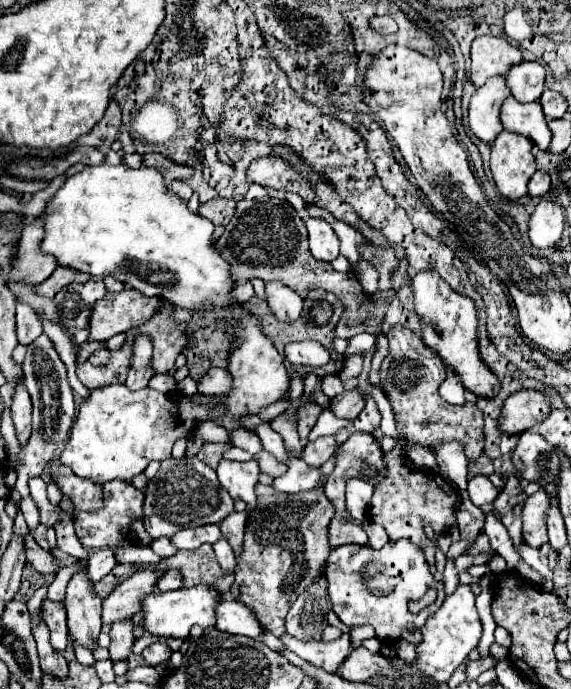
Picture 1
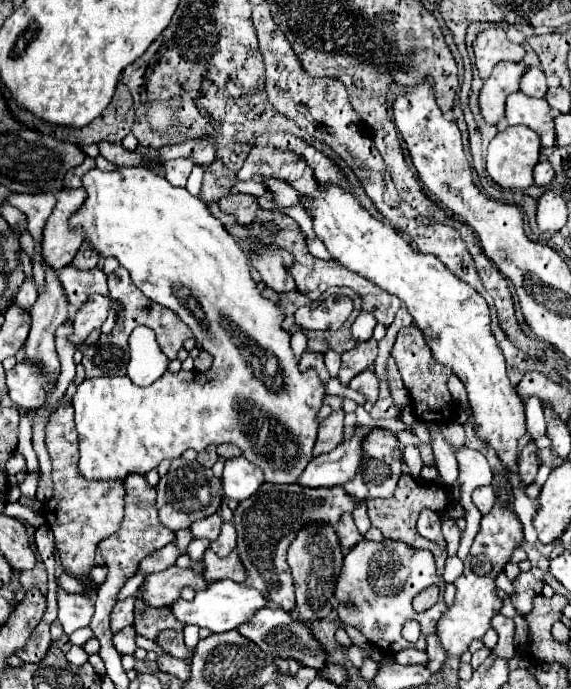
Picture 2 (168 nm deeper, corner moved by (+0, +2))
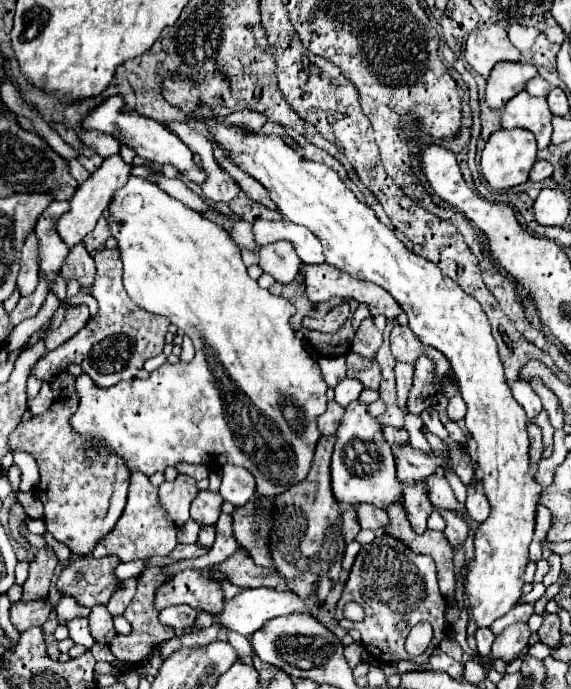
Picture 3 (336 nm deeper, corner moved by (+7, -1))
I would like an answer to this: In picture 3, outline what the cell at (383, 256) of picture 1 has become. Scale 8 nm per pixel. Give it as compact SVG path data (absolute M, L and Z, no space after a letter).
M178 77L164 79L164 97L170 105L180 107L188 113L194 113L206 125L206 129L210 133L210 141L214 141L222 149L226 149L232 155L232 163L236 163L242 171L246 171L248 175L258 179L268 189L272 201L278 205L278 211L288 221L308 227L322 241L324 257L326 257L328 265L334 265L336 269L348 273L354 279L370 281L370 283L376 283L382 289L386 289L396 299L396 303L402 307L402 311L408 315L408 325L414 331L414 335L424 345L438 349L450 361L452 373L460 385L460 395L468 407L466 417L464 417L466 431L478 445L476 461L482 469L484 493L492 507L490 517L484 523L480 523L480 527L476 531L474 559L472 559L472 563L468 563L468 575L464 579L464 589L466 589L468 603L470 603L470 617L476 622L477 628L490 626L488 624L493 622L493 617L504 615L510 609L510 605L514 605L520 597L520 589L524 585L522 575L528 565L528 545L534 535L536 505L540 501L542 489L532 479L532 467L530 467L530 459L528 459L530 441L526 435L526 413L524 413L522 405L510 393L510 387L506 385L502 361L496 351L496 341L492 337L488 317L484 315L480 303L472 295L468 295L464 289L460 289L452 279L448 279L448 275L442 275L442 271L438 269L436 263L408 251L406 245L394 235L394 231L390 231L386 225L382 225L376 219L374 211L366 203L358 201L356 195L342 183L338 173L332 171L330 167L326 167L322 163L300 159L300 155L292 147L288 147L282 141L282 137L278 137L278 135L256 135L256 133L246 135L238 127L214 121L210 117L210 111L198 107L198 103L196 103L198 91L192 81L178 79Z

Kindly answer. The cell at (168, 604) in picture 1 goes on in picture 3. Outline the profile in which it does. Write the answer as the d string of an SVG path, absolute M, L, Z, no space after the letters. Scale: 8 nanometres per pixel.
M258 587L258 589L244 589L242 593L234 595L232 599L224 599L222 611L214 615L214 621L222 629L230 629L244 637L250 637L252 631L258 631L272 617L290 615L290 613L316 613L318 609L320 609L320 603L316 603L316 599L304 601L304 599L298 599L296 595L292 595L292 591L288 591L288 589L278 591L278 589L270 589L270 587Z

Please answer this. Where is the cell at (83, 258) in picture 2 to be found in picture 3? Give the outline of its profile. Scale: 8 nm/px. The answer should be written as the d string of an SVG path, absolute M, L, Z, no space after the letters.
M100 217L98 219L98 223L96 223L96 227L84 237L84 247L88 249L88 253L94 253L94 251L98 251L104 243L106 243L106 239L108 239L110 235L108 235L108 225L104 223L104 217Z

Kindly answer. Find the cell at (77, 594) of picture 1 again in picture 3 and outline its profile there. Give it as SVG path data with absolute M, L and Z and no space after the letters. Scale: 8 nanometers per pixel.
M76 393L56 399L44 415L32 417L16 427L10 447L12 451L30 453L40 467L36 497L44 505L46 531L56 541L68 545L74 555L88 555L96 543L106 539L116 527L126 505L130 471L116 459L116 455L100 455L100 451L80 447L80 439L76 439L76 433L68 423L76 407Z

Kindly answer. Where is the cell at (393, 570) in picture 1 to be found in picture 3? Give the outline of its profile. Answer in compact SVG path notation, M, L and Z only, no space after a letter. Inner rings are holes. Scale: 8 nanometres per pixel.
M378 535L372 543L364 545L360 553L354 559L354 565L350 569L350 575L344 583L342 597L336 607L336 619L344 629L358 629L362 635L364 649L378 659L380 663L398 663L398 661L412 661L418 665L426 665L432 651L438 647L442 637L448 635L446 621L444 621L444 607L446 601L442 593L438 591L436 581L436 567L430 555L418 555L410 551L402 541L390 537L390 535ZM348 601L356 601L364 607L366 619L362 623L350 623L342 615L342 607ZM400 621L406 621L406 627L402 631L396 629ZM420 621L428 621L434 629L434 637L428 645L428 649L414 657L408 655L404 649L406 635L414 625Z

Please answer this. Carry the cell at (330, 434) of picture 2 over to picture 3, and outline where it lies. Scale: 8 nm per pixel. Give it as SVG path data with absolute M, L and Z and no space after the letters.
M336 401L328 403L326 413L322 413L318 417L320 435L336 435L336 429L338 429L338 425L342 421L342 415L344 415L344 407L340 407Z

